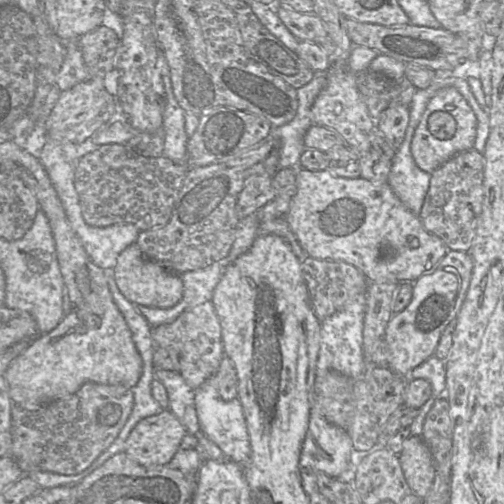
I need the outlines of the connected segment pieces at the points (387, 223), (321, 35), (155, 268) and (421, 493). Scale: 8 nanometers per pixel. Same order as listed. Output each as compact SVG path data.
M298 168L296 186L296 194L291 198L284 218L309 257L351 264L371 283L415 283L449 251L438 236L424 228L420 217L404 206L388 183L375 184L361 177L348 179L334 176L327 170L308 171Z
M278 3L275 4L275 9L285 27L299 41L319 44L328 37L323 22L316 14L301 14Z
M136 242L119 254L113 273L120 292L127 300L135 304L155 308L171 308L183 296L183 282L180 275L146 258Z
M410 436L404 440L400 463L410 489L423 500L433 486L436 471L422 436Z

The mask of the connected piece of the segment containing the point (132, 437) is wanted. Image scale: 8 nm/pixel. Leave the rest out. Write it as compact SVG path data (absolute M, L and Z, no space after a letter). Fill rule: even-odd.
M169 410L140 420L130 432L124 452L145 467L165 467L180 449L185 427Z

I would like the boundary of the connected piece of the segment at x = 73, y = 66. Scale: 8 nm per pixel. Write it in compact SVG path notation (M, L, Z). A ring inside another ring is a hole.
M77 40L65 42L66 55L60 71L56 74L56 85L60 91L70 89L90 79L82 51Z

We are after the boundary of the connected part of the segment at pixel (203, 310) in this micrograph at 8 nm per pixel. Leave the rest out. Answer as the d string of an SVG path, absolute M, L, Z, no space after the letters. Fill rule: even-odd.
M211 301L184 311L172 323L152 327L151 333L155 347L173 347L178 350L179 373L193 390L215 375L225 356L221 325Z

